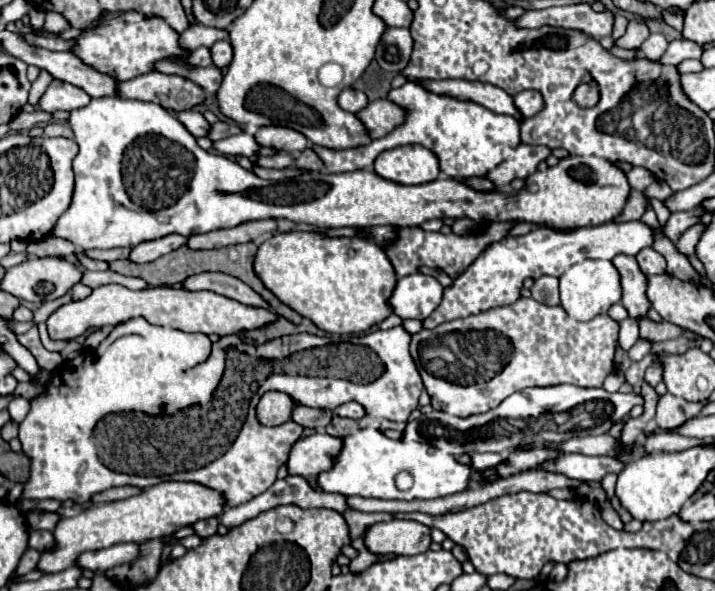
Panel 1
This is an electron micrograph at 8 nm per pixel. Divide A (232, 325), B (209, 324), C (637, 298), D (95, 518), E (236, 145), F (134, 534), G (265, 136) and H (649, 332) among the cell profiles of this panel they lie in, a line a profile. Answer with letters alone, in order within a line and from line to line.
A B
C
D F
E
G
H

